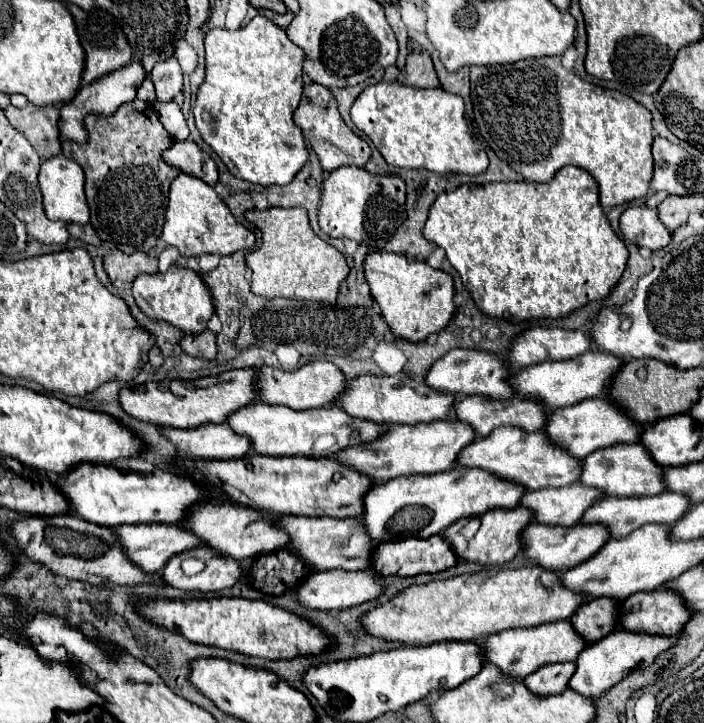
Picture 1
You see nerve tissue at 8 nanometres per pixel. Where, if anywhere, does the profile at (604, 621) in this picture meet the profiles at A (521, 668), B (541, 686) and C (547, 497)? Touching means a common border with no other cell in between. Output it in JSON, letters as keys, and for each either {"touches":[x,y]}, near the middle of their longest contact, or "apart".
{"A":{"touches":[576,632]},"B":"apart","C":"apart"}

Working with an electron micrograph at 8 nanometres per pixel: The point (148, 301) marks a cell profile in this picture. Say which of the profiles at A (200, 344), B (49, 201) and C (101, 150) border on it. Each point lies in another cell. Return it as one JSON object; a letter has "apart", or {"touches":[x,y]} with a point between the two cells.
{"A":{"touches":[196,332]},"B":"apart","C":"apart"}

